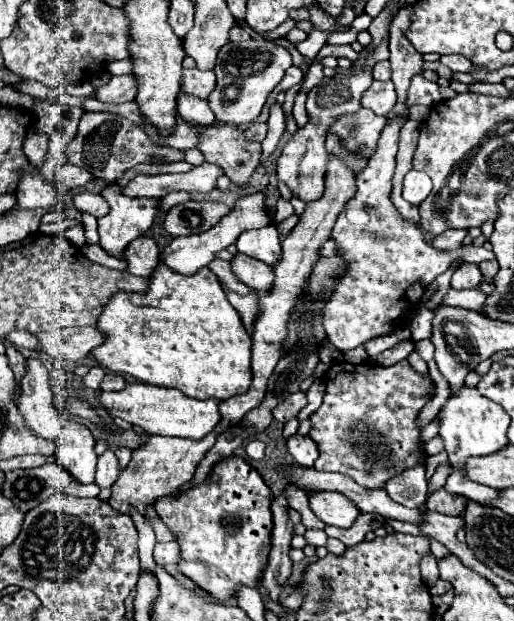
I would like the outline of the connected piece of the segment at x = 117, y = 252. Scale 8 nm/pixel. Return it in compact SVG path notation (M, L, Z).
M118 185L106 187L102 197L108 201L110 213L98 219L100 247L118 259L124 259L128 243L144 235L152 225L158 211L158 199L128 199L120 195Z

